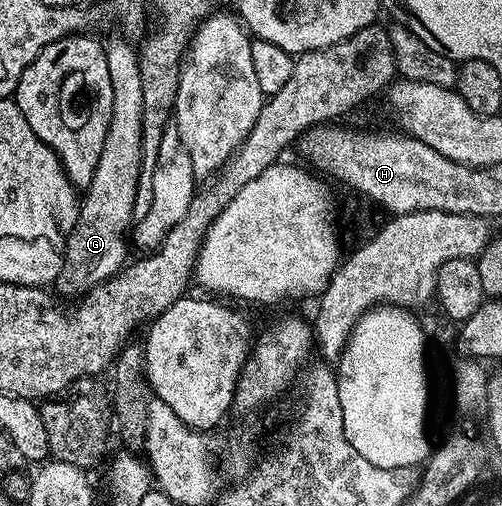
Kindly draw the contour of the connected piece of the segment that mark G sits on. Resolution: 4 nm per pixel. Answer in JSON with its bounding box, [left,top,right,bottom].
[56,37,144,296]

